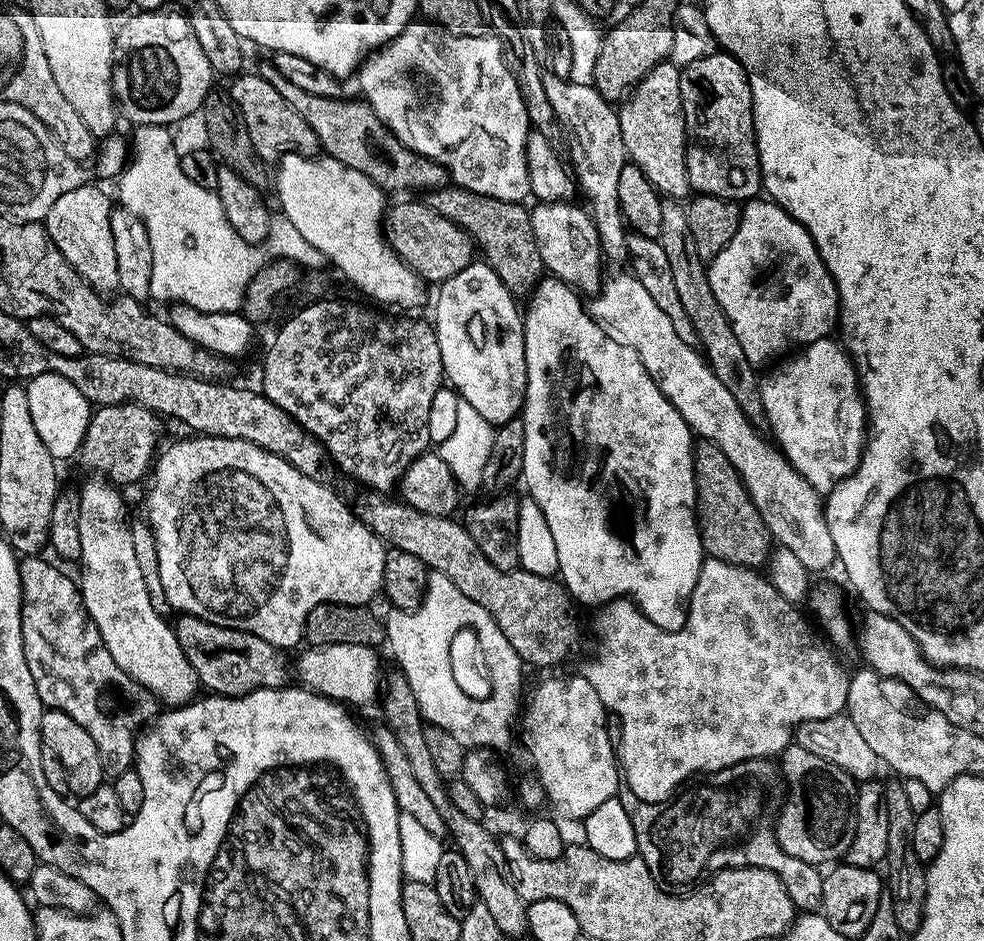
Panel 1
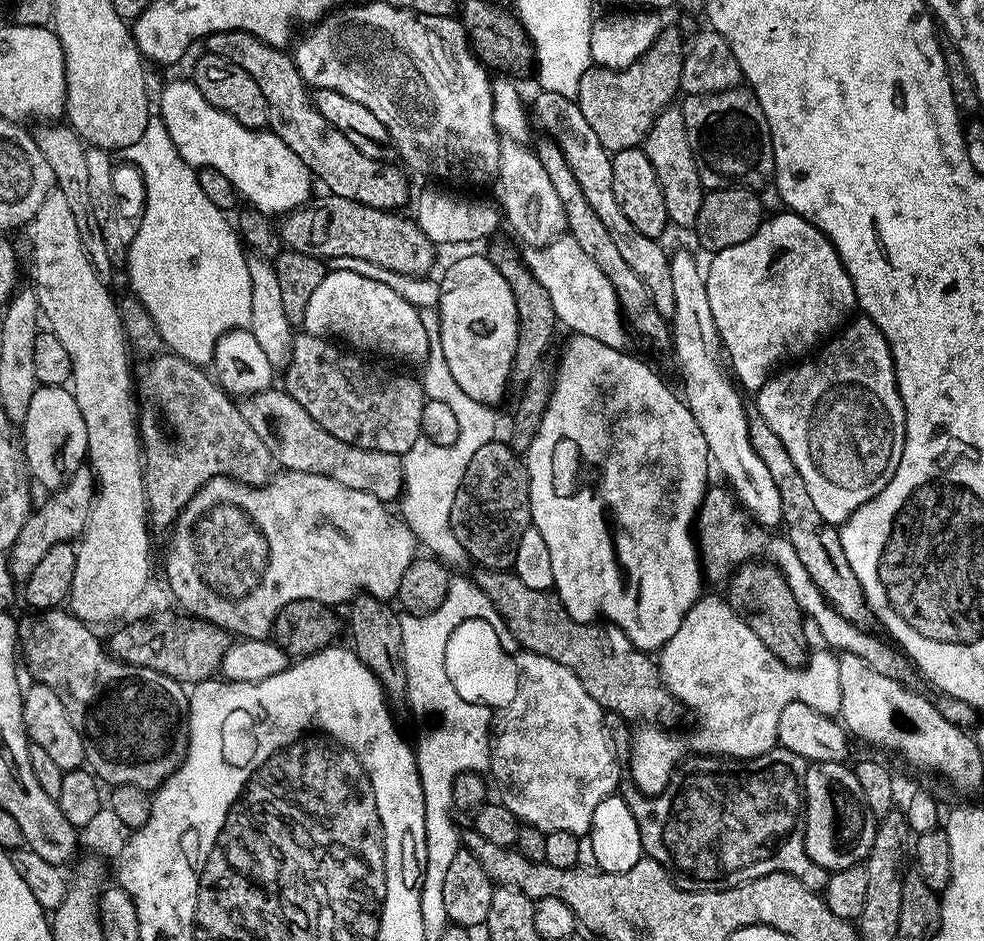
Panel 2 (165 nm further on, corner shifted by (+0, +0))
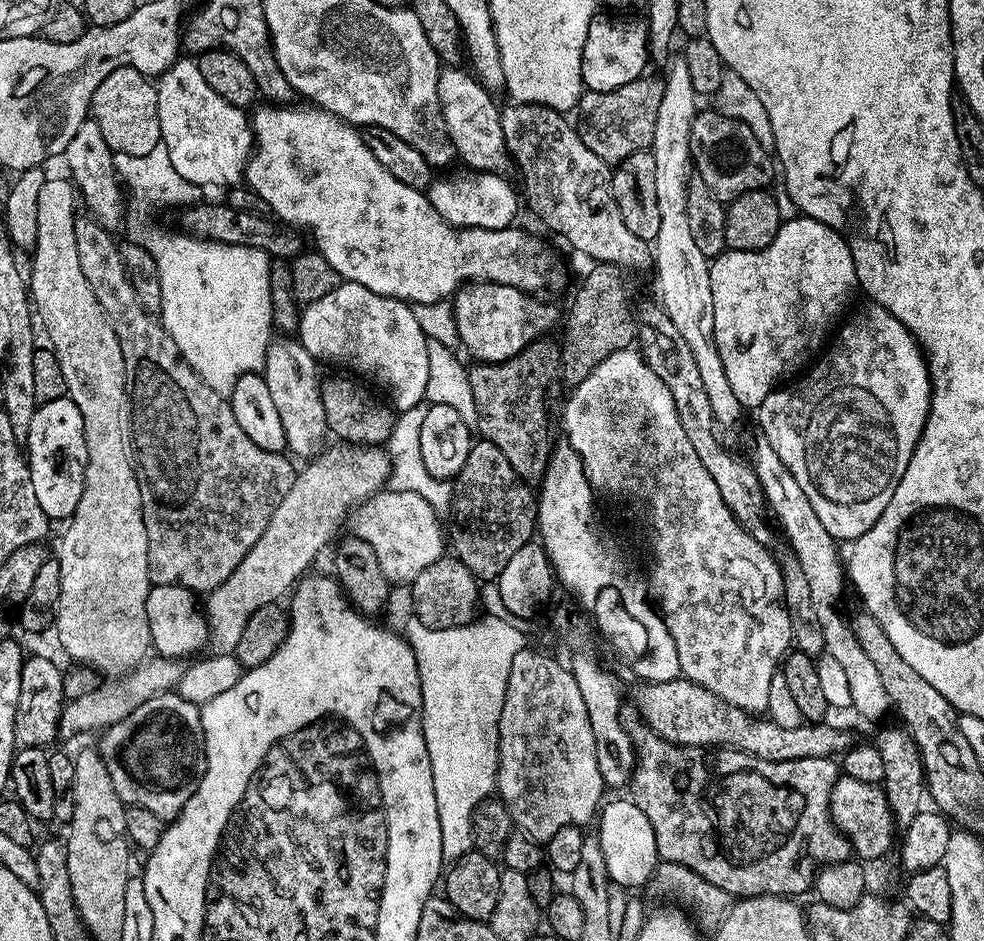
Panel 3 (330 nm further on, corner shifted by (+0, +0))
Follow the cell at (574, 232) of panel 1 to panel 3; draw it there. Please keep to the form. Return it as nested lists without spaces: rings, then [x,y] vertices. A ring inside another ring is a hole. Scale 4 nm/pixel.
[[[460,66],[441,67],[438,78],[440,113],[448,131],[448,139],[454,152],[465,160],[469,169],[478,172],[499,172],[509,167],[508,147],[502,134],[501,109],[496,108],[493,95],[483,88],[469,72]]]

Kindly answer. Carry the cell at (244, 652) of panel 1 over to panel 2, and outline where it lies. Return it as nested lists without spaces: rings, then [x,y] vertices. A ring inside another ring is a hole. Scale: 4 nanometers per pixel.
[[[156,612],[153,616],[144,616],[141,620],[136,620],[133,624],[128,624],[125,628],[120,628],[116,633],[113,634],[109,640],[106,640],[106,647],[111,653],[115,656],[116,659],[121,660],[123,664],[131,664],[133,668],[149,668],[150,670],[158,670],[158,674],[166,674],[170,678],[177,680],[179,684],[185,686],[195,686],[202,683],[203,680],[211,680],[221,671],[220,664],[223,661],[223,658],[226,657],[226,652],[229,647],[234,643],[233,637],[230,635],[225,628],[219,628],[214,626],[208,620],[199,619],[191,614],[179,614],[180,616],[175,616],[172,612]]]

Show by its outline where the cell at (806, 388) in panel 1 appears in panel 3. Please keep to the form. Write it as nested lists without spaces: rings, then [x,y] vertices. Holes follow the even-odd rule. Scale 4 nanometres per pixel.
[[[868,302],[865,305],[865,308],[858,309],[856,313],[853,311],[847,317],[848,325],[846,325],[846,320],[831,341],[831,344],[833,343],[832,353],[829,356],[821,355],[807,369],[806,375],[800,378],[805,378],[805,380],[797,379],[795,381],[797,384],[793,388],[785,387],[783,390],[771,392],[770,395],[759,401],[761,403],[759,431],[770,442],[770,446],[774,446],[774,454],[778,454],[778,458],[782,458],[782,462],[786,462],[786,470],[790,470],[794,474],[794,478],[798,478],[798,486],[802,486],[802,490],[806,490],[806,498],[810,498],[810,506],[814,506],[814,514],[818,514],[818,522],[822,522],[822,526],[826,526],[832,539],[837,542],[856,541],[862,534],[866,534],[866,530],[870,530],[870,526],[874,526],[874,522],[878,522],[878,518],[882,518],[882,510],[886,510],[886,506],[890,506],[890,498],[894,498],[894,490],[902,482],[902,478],[906,474],[906,466],[910,466],[910,458],[914,454],[917,442],[920,441],[920,435],[924,432],[924,424],[928,421],[928,412],[932,409],[932,377],[928,374],[928,362],[924,349],[912,337],[912,332],[906,330],[906,326],[902,326],[902,322],[898,322],[898,318],[894,318],[894,314],[890,314],[890,310],[886,310],[881,304]]]

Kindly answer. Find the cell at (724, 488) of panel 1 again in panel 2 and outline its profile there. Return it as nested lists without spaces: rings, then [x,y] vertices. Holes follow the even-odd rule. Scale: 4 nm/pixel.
[[[752,562],[747,566],[737,567],[731,573],[726,584],[726,589],[728,588],[728,593],[726,593],[728,605],[745,620],[750,626],[750,630],[754,630],[754,634],[758,634],[758,638],[762,638],[766,650],[770,650],[770,654],[774,654],[774,658],[778,658],[783,664],[791,668],[803,668],[807,664],[810,655],[810,649],[806,642],[806,630],[804,629],[806,617],[800,611],[798,602],[790,590],[788,578],[781,574],[779,568],[775,566],[759,568],[758,565],[759,563]]]

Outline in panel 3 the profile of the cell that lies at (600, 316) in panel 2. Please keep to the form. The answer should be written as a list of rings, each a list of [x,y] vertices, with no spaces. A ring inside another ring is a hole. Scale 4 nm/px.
[[[271,102],[265,103],[263,106],[265,108],[257,107],[250,116],[254,147],[252,155],[248,157],[248,166],[244,169],[244,180],[247,187],[255,191],[263,201],[269,203],[270,213],[275,219],[289,226],[295,226],[305,233],[308,231],[312,235],[313,242],[316,243],[313,245],[326,258],[326,262],[330,262],[330,266],[334,266],[334,270],[339,274],[341,281],[366,286],[366,290],[370,290],[374,294],[402,300],[409,306],[433,304],[439,300],[455,297],[456,291],[469,282],[514,286],[518,290],[533,294],[543,293],[540,291],[544,287],[556,288],[563,282],[563,270],[552,268],[556,264],[555,254],[538,237],[523,232],[519,226],[499,228],[498,230],[452,227],[451,224],[446,222],[446,218],[442,218],[442,214],[438,214],[438,210],[434,210],[434,206],[430,206],[427,195],[421,189],[406,186],[406,182],[398,182],[398,178],[394,178],[394,174],[390,174],[390,170],[386,170],[386,166],[382,166],[382,162],[378,162],[378,158],[374,158],[370,146],[366,146],[363,135],[347,120],[340,120],[332,112],[327,112],[324,108],[315,106],[296,108],[297,106],[281,106]]]

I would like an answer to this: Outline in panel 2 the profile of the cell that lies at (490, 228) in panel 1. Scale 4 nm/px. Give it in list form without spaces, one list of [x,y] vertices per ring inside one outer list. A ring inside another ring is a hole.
[[[497,239],[490,251],[490,259],[496,268],[506,278],[510,290],[516,299],[516,313],[518,314],[518,342],[516,343],[516,353],[512,363],[511,379],[513,381],[525,382],[530,378],[531,371],[534,370],[544,356],[549,355],[552,344],[552,335],[558,329],[558,321],[554,314],[554,302],[550,302],[550,294],[542,290],[539,282],[532,277],[532,271],[523,259],[507,244],[506,241]]]

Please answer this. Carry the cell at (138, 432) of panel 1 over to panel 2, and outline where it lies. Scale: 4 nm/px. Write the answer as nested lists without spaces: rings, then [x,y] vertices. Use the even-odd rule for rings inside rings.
[[[85,466],[75,472],[61,488],[55,489],[44,501],[29,512],[22,530],[12,547],[7,549],[8,570],[13,581],[23,582],[34,574],[34,566],[42,562],[43,556],[54,546],[66,544],[83,537],[84,527],[90,518],[92,500],[96,496],[96,478],[91,467]]]

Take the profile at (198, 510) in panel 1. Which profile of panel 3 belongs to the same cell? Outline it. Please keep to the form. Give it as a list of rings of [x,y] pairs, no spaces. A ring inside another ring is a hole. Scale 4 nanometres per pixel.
[[[381,490],[375,492],[369,500],[365,500],[359,508],[355,509],[354,534],[358,538],[362,538],[362,542],[370,542],[374,554],[378,554],[382,574],[386,574],[389,585],[404,584],[404,586],[408,586],[418,578],[418,574],[422,574],[422,570],[426,570],[426,566],[434,566],[434,562],[438,562],[440,557],[445,555],[446,532],[442,527],[442,520],[436,516],[439,516],[437,509],[432,508],[430,502],[426,502],[426,498],[422,498],[418,494]]]

